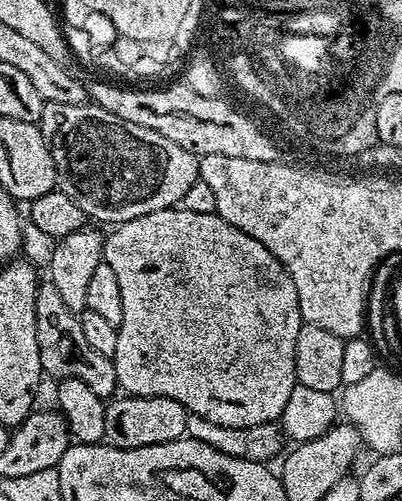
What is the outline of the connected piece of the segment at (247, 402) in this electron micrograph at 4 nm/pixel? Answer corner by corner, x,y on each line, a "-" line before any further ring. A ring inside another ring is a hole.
179,207
167,208
134,218
125,224
117,224
112,233
104,236
103,263
114,270
118,277
118,286
122,289
122,322
117,328
118,346
112,357
112,367
116,369
116,383
121,393
130,396
165,396
174,398
182,407
188,409
193,417
201,416
220,428
243,430
259,424
279,421
284,411
289,411
296,390
296,367
294,366
294,342
302,323
298,294
288,271
250,234
242,234
230,222
215,214
190,214

